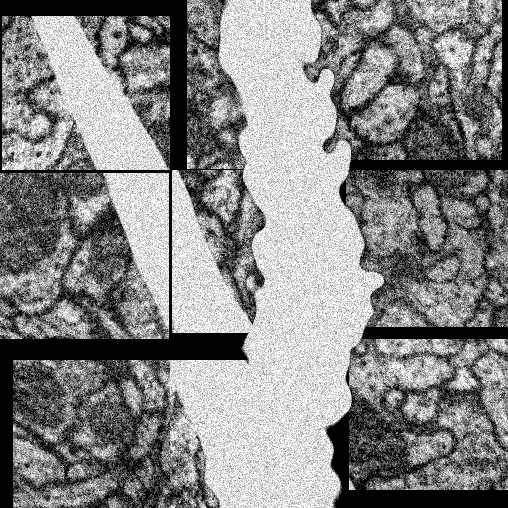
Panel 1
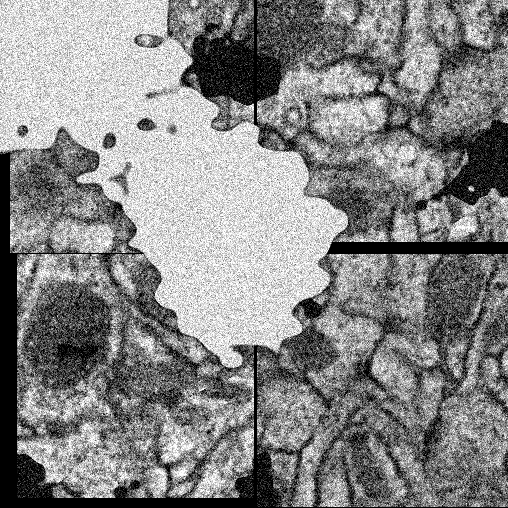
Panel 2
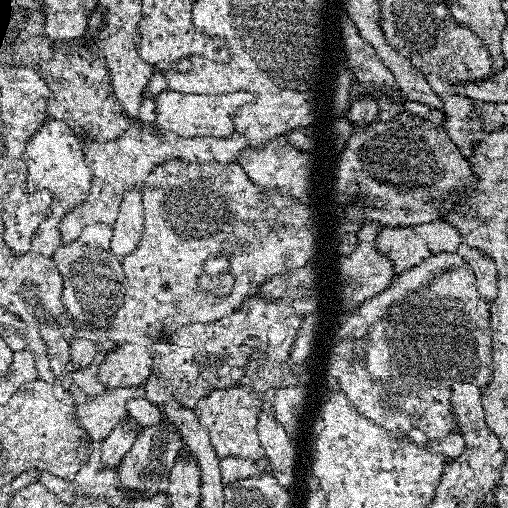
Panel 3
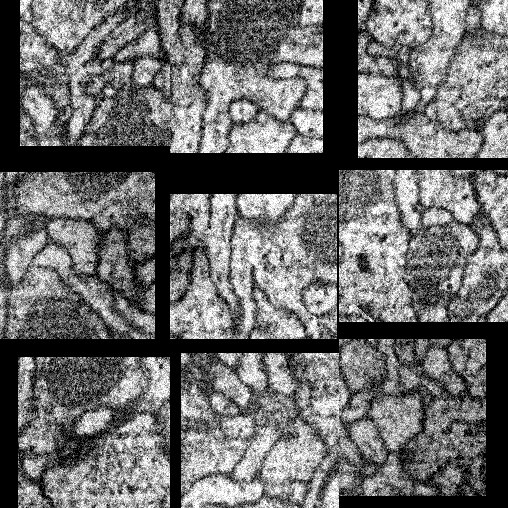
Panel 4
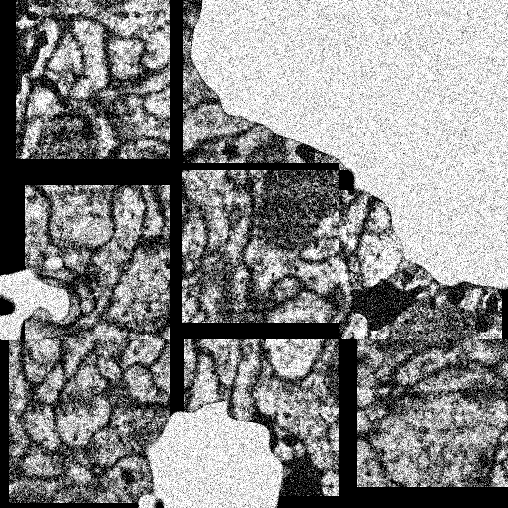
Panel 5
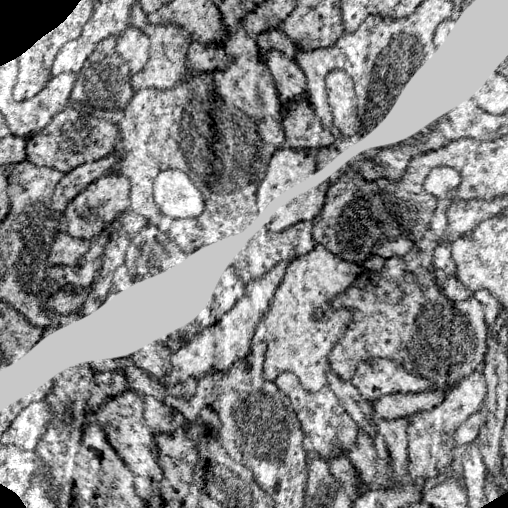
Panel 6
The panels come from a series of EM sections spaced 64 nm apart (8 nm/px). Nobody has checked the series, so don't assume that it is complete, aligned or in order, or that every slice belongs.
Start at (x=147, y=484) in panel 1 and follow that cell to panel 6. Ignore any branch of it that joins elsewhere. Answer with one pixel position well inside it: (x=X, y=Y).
(x=453, y=290)

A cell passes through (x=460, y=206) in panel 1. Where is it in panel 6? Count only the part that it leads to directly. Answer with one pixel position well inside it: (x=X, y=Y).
(x=133, y=46)

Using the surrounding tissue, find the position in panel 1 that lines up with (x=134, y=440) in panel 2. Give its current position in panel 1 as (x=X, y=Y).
(x=55, y=100)

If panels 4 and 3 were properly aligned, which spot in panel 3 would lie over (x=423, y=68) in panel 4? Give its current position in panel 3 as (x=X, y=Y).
(x=138, y=81)

